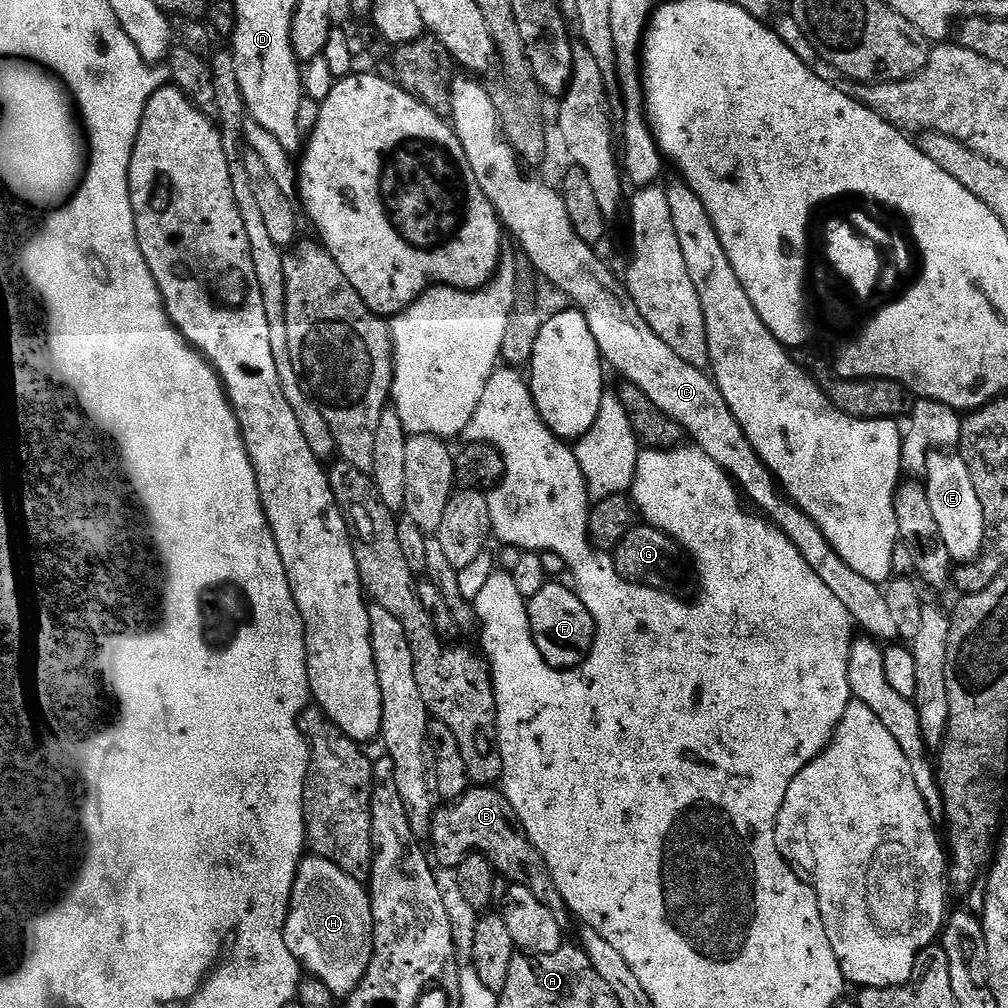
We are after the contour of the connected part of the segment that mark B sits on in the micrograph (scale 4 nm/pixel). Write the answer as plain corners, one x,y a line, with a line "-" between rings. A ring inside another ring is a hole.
472,786
459,800
437,807
436,815
432,818
430,843
431,855
439,867
441,864
448,870
455,870
470,853
485,856
497,873
503,879
504,876
508,879
509,885
517,884
530,890
534,898
538,898
538,902
542,902
542,906
554,914
556,920
564,922
566,918
569,919
568,907
554,886
546,858
542,858
534,842
530,842
518,814
514,814
514,806
510,806
503,791
492,786

